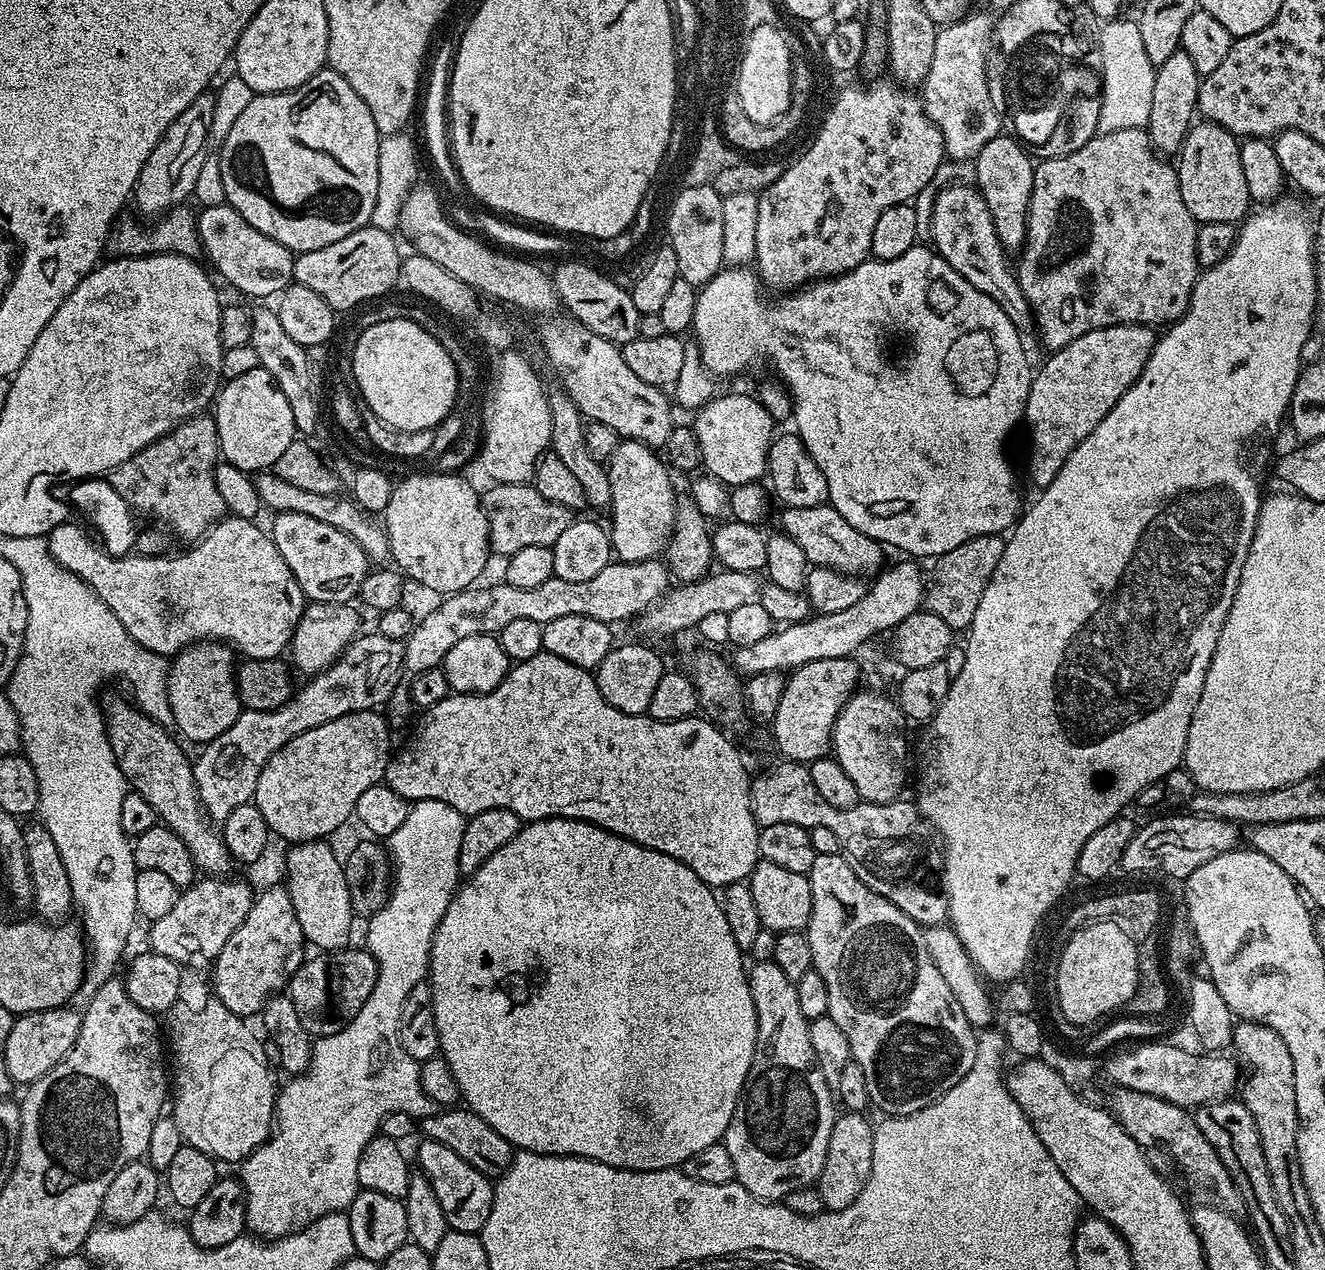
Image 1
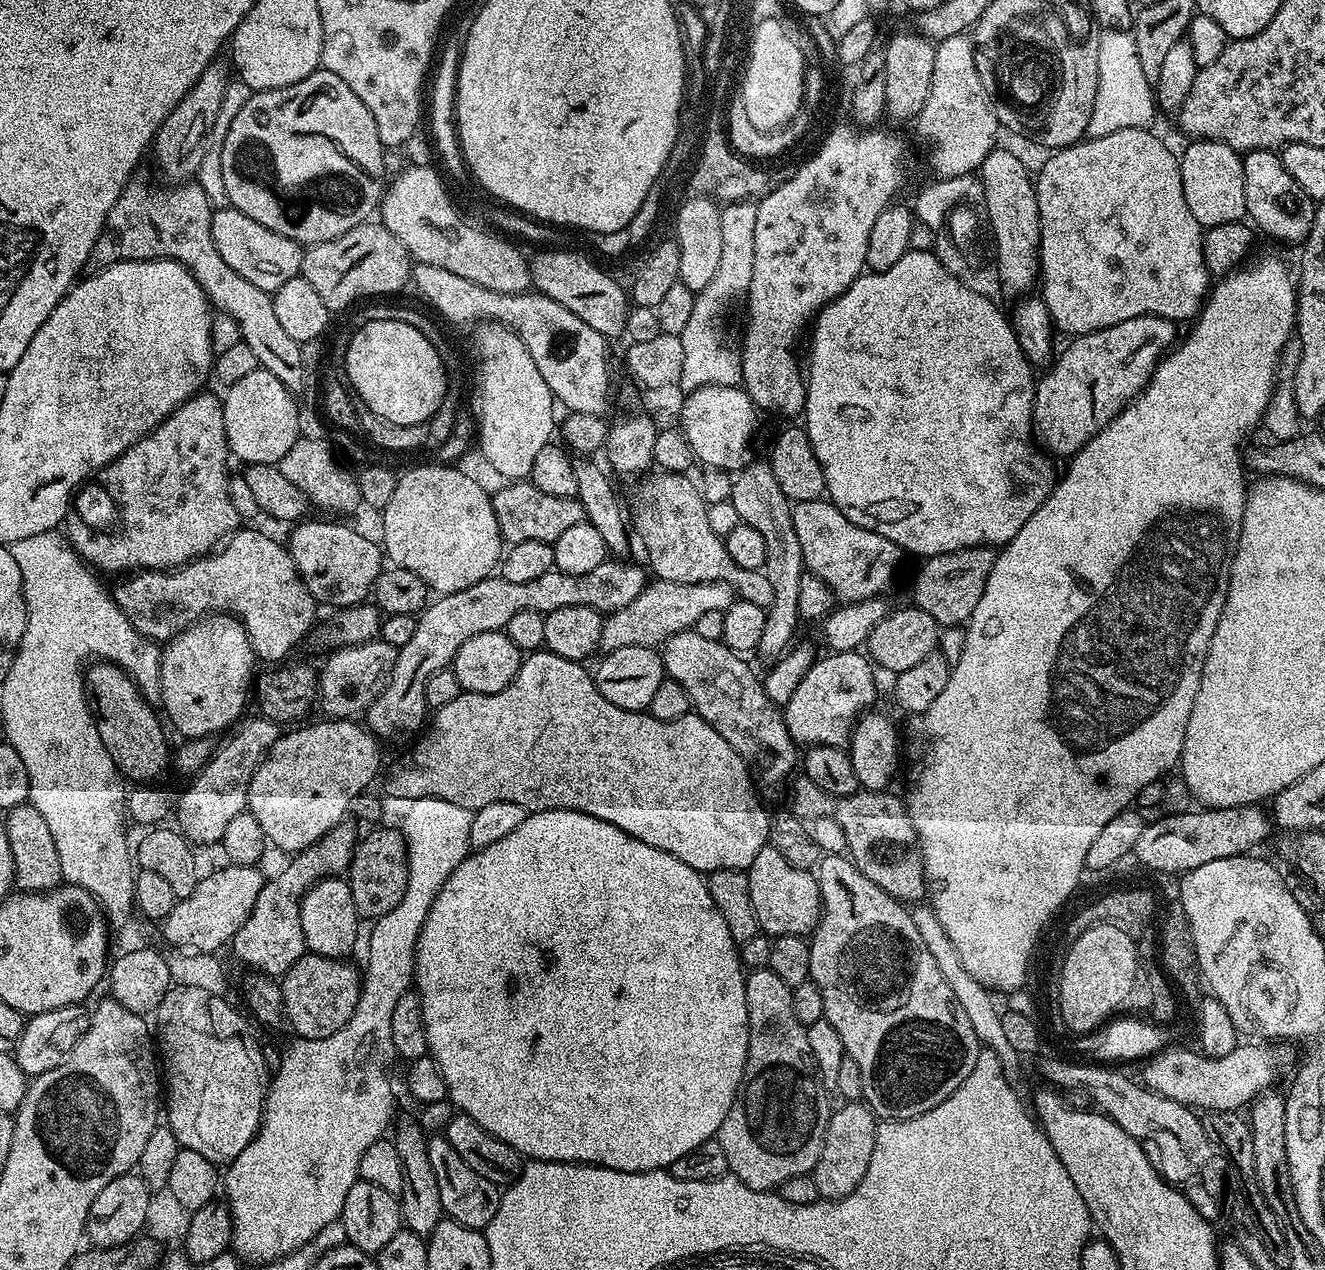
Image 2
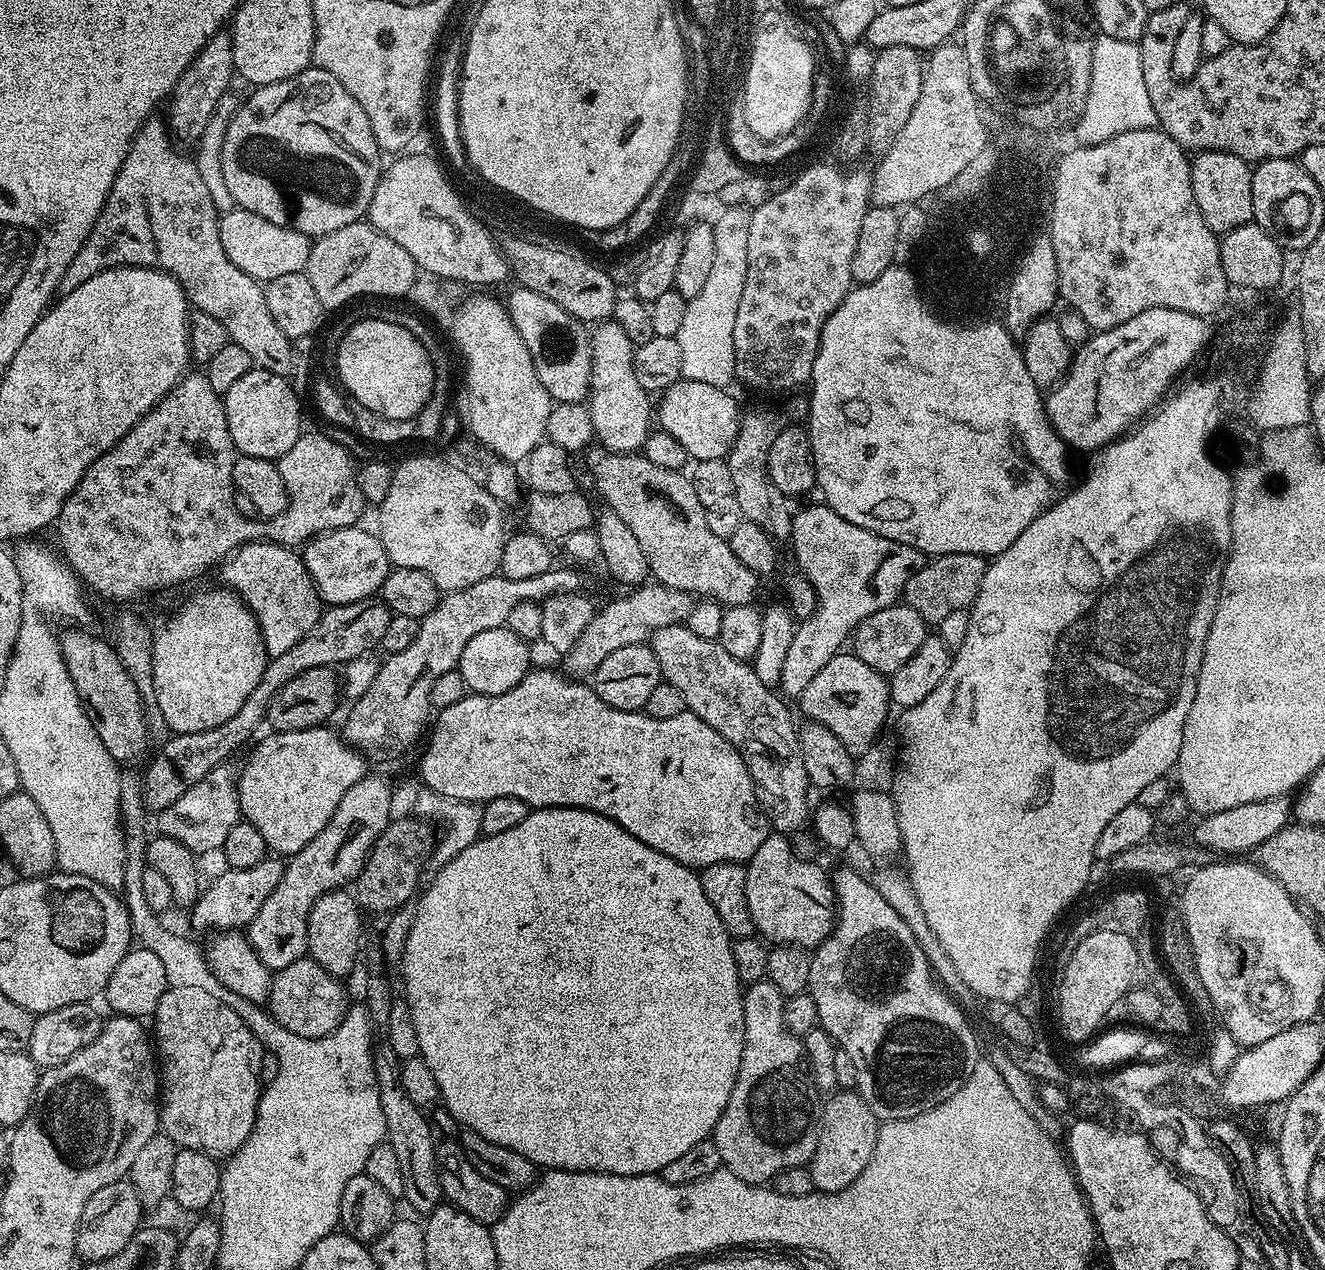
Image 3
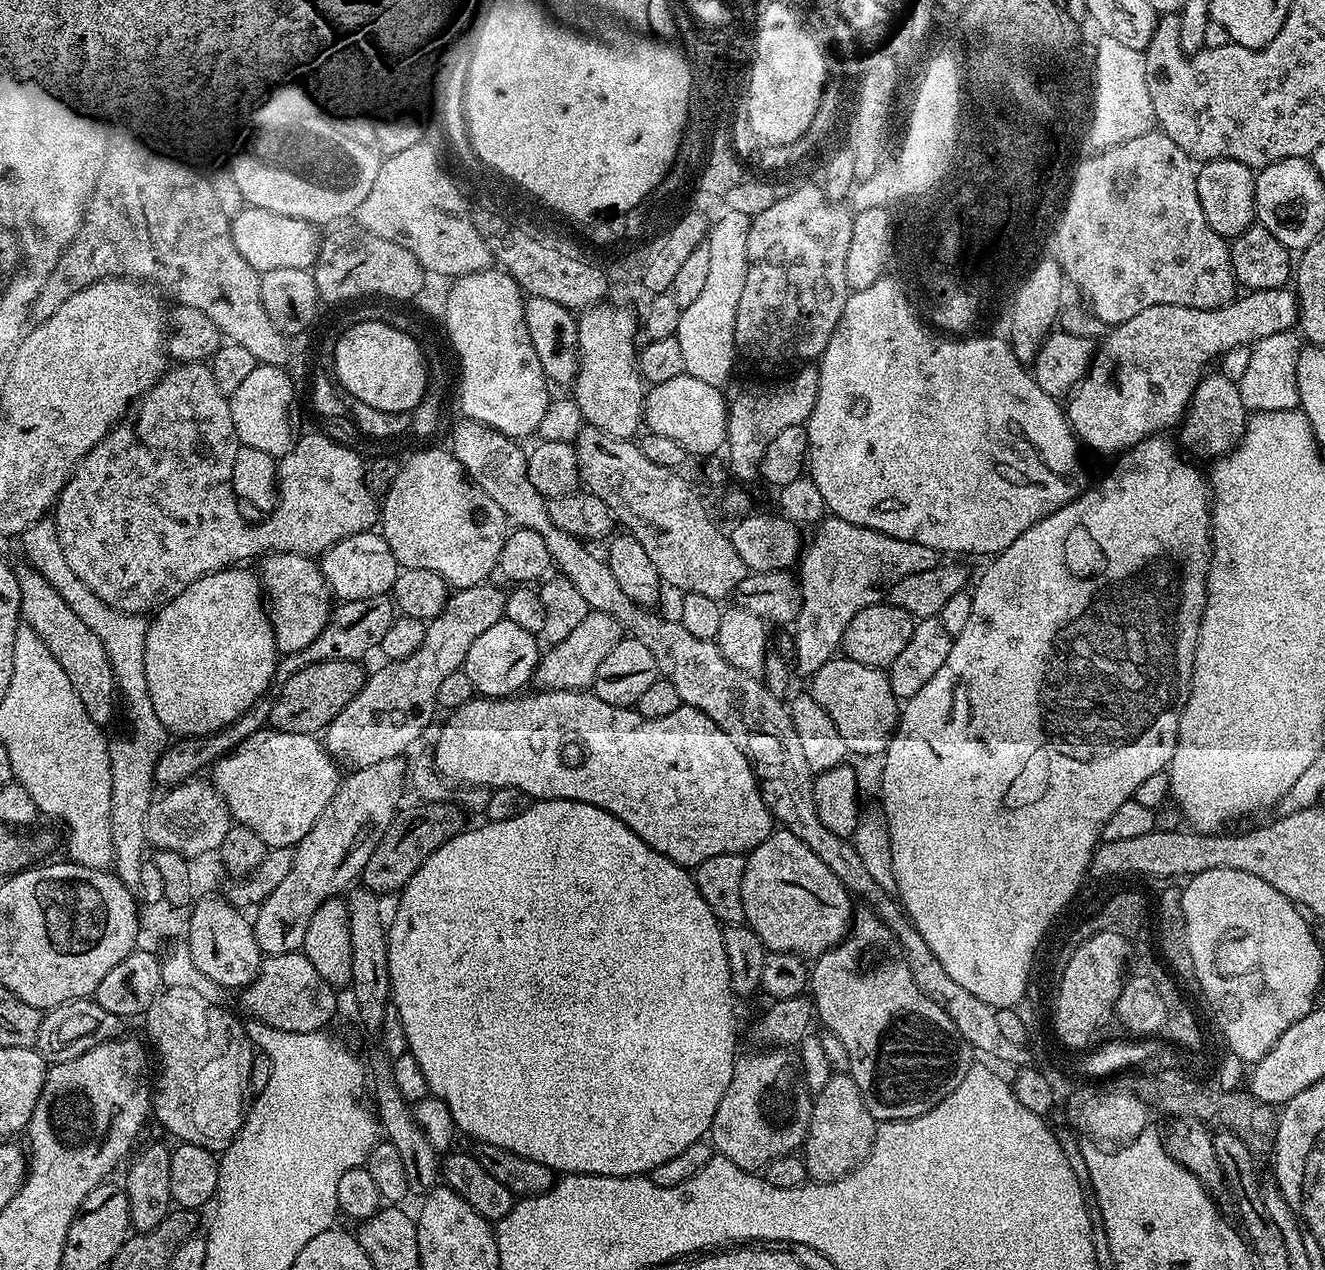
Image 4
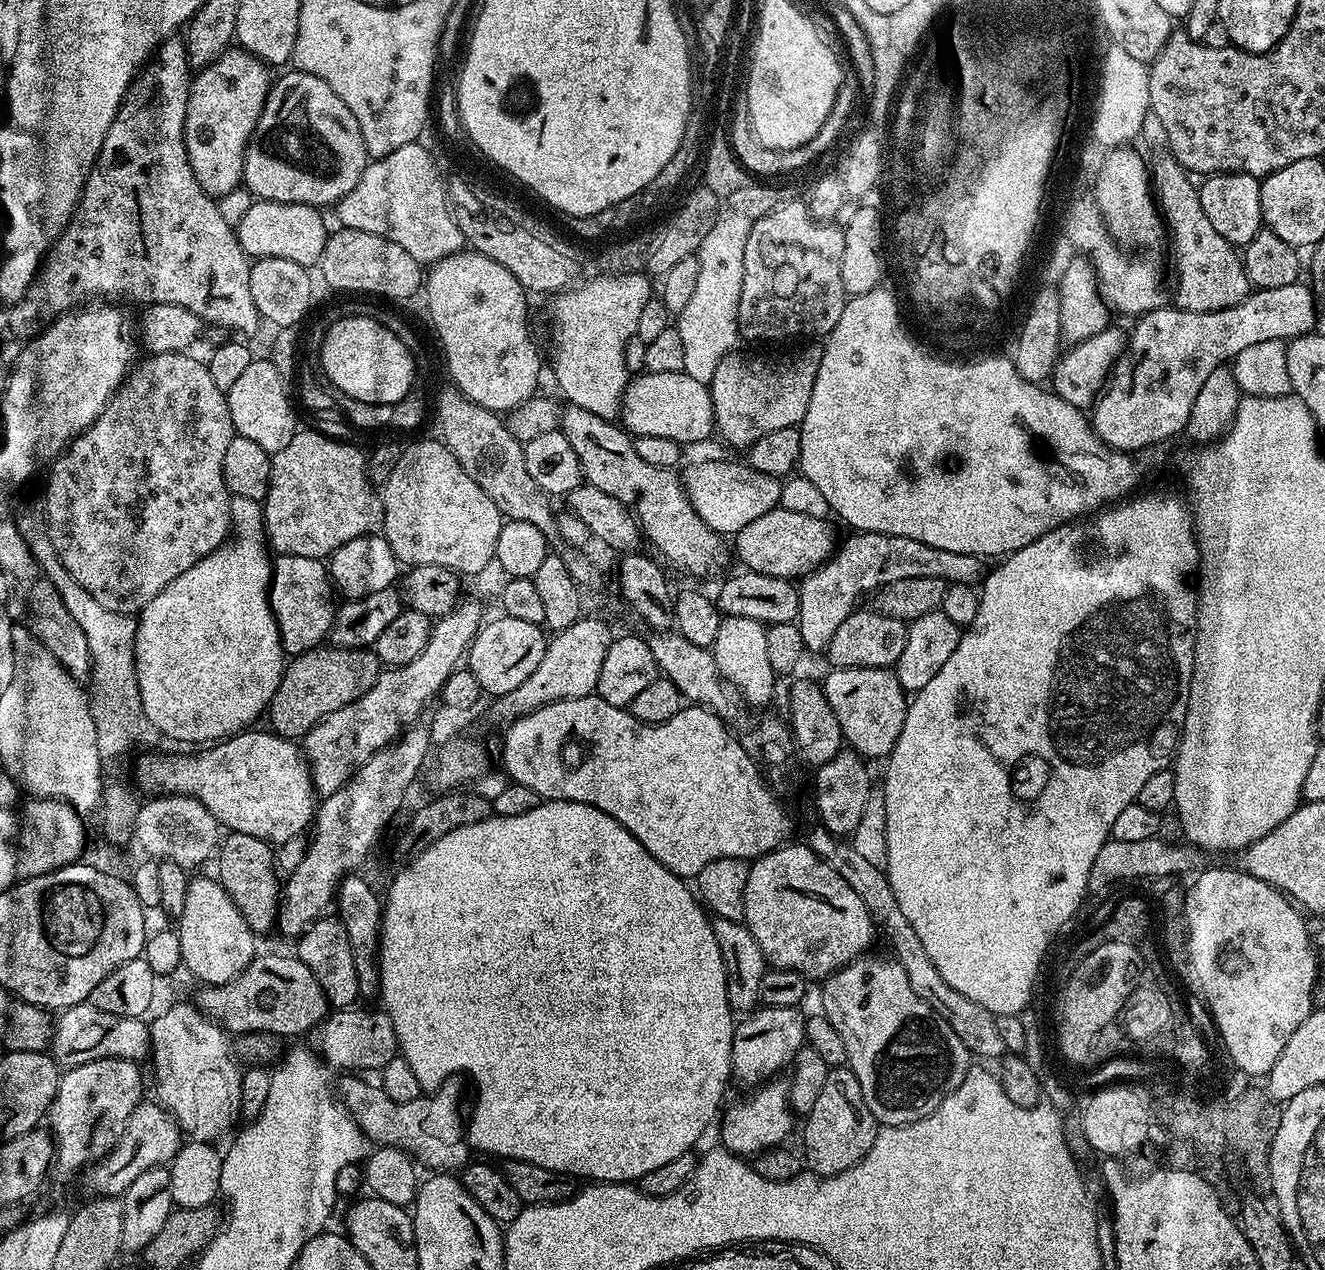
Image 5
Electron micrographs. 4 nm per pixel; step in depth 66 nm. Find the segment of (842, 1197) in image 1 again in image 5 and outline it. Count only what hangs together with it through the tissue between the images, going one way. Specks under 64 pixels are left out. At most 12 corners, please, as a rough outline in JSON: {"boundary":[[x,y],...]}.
{"boundary":[[847,1066],[829,1071],[805,1120],[818,1176],[850,1170],[878,1122]]}

